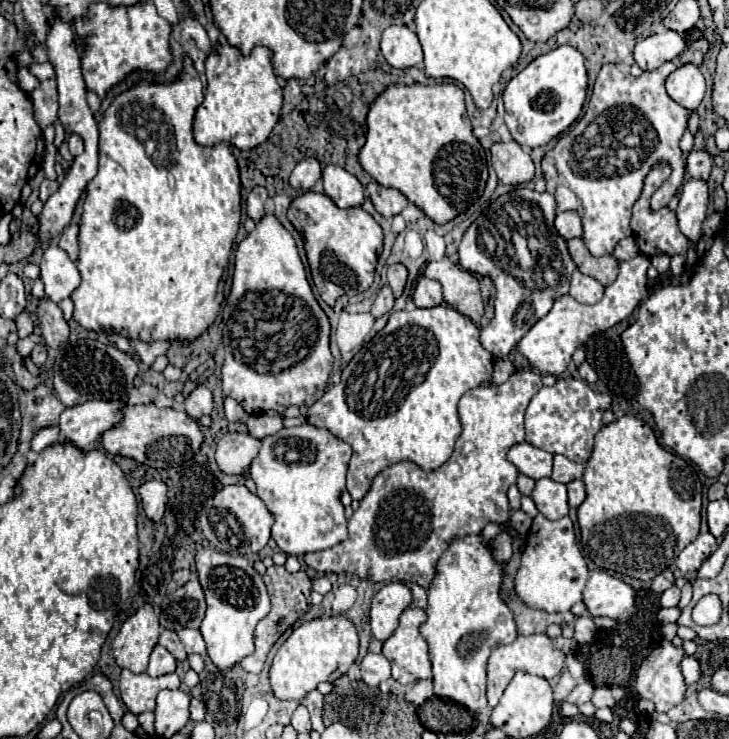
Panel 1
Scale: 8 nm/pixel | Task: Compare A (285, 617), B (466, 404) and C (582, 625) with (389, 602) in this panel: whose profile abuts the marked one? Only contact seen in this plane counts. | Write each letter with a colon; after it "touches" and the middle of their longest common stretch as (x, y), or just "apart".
A: apart
B: touches (396, 580)
C: apart

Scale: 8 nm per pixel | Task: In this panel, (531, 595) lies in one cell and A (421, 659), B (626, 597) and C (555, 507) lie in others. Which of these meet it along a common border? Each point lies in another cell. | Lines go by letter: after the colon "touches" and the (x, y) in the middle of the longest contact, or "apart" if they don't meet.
A: apart
B: touches (584, 585)
C: touches (551, 519)

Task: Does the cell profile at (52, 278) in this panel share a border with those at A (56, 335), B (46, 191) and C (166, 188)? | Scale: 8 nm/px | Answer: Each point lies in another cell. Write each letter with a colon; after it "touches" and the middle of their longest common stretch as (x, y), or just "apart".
A: touches (50, 300)
B: apart
C: touches (81, 278)

